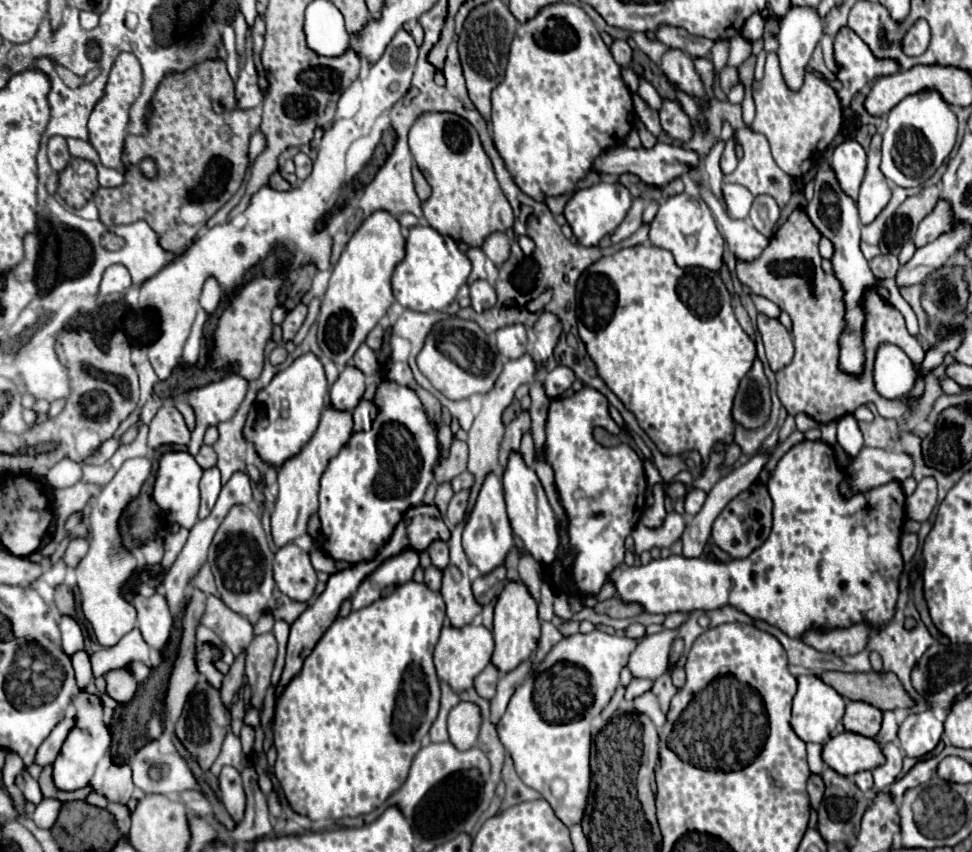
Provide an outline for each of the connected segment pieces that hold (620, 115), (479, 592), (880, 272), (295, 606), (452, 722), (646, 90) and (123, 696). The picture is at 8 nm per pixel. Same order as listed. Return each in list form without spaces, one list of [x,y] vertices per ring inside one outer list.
[[[566,2],[548,4],[532,20],[528,20],[528,22],[524,22],[524,24],[518,26],[516,36],[514,36],[512,46],[510,46],[510,54],[508,54],[506,76],[504,76],[502,84],[492,90],[492,134],[494,134],[494,146],[500,152],[504,164],[506,164],[506,170],[512,174],[514,182],[518,184],[518,188],[526,196],[530,196],[536,202],[544,202],[544,198],[548,198],[548,196],[560,196],[564,192],[572,192],[574,186],[576,186],[576,182],[582,180],[590,172],[594,160],[602,152],[618,146],[622,142],[622,138],[630,134],[632,120],[634,120],[632,94],[628,92],[628,88],[626,88],[626,84],[624,84],[624,80],[620,76],[620,66],[614,62],[608,46],[604,44],[604,40],[600,38],[600,32],[594,26],[594,22],[590,20],[590,16],[580,6],[566,4]]]
[[[500,564],[490,574],[476,578],[472,582],[472,592],[474,592],[476,600],[484,606],[484,604],[490,604],[500,594],[504,584],[506,584],[506,564]]]
[[[880,254],[870,260],[870,270],[876,278],[894,278],[898,272],[898,258],[894,254]]]
[[[290,602],[290,604],[282,604],[278,610],[274,610],[274,618],[278,620],[278,618],[284,618],[286,622],[294,622],[304,610],[308,608],[308,604],[306,602]]]
[[[458,702],[448,716],[450,742],[460,750],[468,750],[476,744],[482,724],[480,706],[474,702]]]
[[[642,78],[642,82],[640,82],[638,94],[640,94],[640,98],[642,98],[642,100],[648,104],[648,108],[652,108],[652,110],[660,108],[660,104],[662,104],[662,98],[658,96],[656,88],[654,88],[652,84],[648,84],[644,78]]]
[[[124,666],[124,668],[118,668],[118,670],[110,670],[106,674],[106,682],[108,682],[108,694],[120,704],[130,702],[134,692],[136,692],[136,686],[138,686],[136,676],[130,670],[130,666]]]

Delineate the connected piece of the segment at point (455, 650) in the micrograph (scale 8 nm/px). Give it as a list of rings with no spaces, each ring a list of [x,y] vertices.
[[[474,624],[462,628],[444,626],[434,650],[434,664],[436,664],[438,678],[446,682],[454,692],[464,692],[474,686],[474,678],[486,668],[486,664],[492,658],[492,652],[494,652],[492,632],[486,630],[484,626],[474,626]]]

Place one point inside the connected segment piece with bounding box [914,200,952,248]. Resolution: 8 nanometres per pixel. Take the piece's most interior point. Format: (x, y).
(940, 220)

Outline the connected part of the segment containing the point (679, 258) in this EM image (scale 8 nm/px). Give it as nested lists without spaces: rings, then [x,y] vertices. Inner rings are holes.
[[[686,192],[676,194],[660,204],[656,218],[650,224],[650,240],[652,244],[666,248],[674,254],[674,260],[680,268],[686,266],[700,266],[712,272],[720,272],[722,268],[722,254],[724,254],[724,238],[718,232],[714,216],[706,202],[700,196],[690,196]]]

